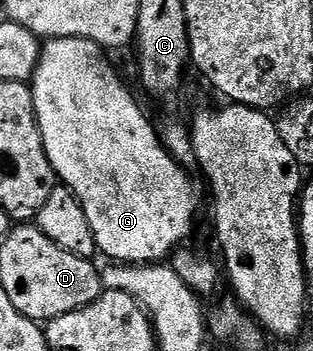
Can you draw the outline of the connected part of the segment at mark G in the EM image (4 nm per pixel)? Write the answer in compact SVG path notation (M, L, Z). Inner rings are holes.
M48 38L42 43L39 63L29 83L31 95L35 101L35 115L39 121L39 131L43 137L47 158L51 161L52 168L55 169L56 179L75 195L85 212L85 220L89 220L89 228L93 230L95 237L96 251L100 255L104 254L107 260L115 264L159 264L172 251L186 243L183 241L190 236L191 229L195 226L195 186L191 183L190 176L183 171L186 169L176 162L174 156L164 146L157 126L155 130L154 124L147 119L146 112L139 107L138 100L131 95L130 88L119 79L118 72L111 67L110 60L103 54L106 54L104 47L97 45L93 40L84 38Z

